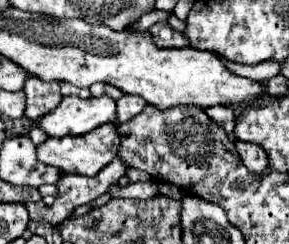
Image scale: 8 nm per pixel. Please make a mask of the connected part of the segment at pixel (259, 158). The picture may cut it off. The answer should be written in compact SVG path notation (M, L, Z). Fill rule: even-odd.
M235 140L235 146L237 146L237 152L239 152L243 164L251 172L255 172L255 174L265 172L265 168L269 166L269 158L267 158L267 152L259 144L249 144L249 142Z

